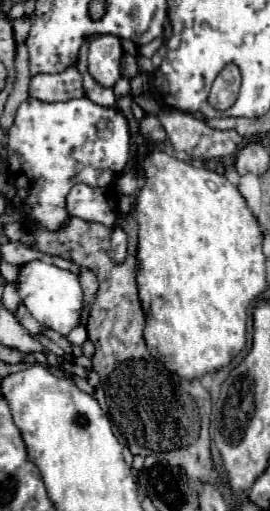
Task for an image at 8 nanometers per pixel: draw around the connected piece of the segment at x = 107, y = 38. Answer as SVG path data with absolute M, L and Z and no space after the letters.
M111 34L95 36L89 44L89 74L101 86L111 88L121 78L121 58L121 38Z

